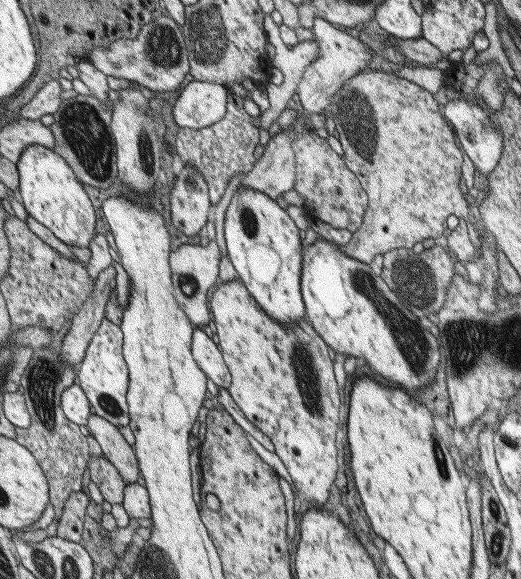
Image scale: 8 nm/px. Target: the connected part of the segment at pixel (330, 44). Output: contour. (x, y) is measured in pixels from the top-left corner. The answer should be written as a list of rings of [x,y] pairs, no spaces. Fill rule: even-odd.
[[[314,17],[309,19],[308,26],[313,35],[313,41],[319,46],[318,56],[304,70],[301,76],[296,94],[300,103],[298,110],[302,115],[310,113],[321,114],[333,105],[332,94],[342,88],[343,82],[349,79],[355,73],[364,70],[365,64],[371,59],[371,50],[359,39],[349,37],[345,31],[340,28],[333,28],[331,24],[322,18]]]

